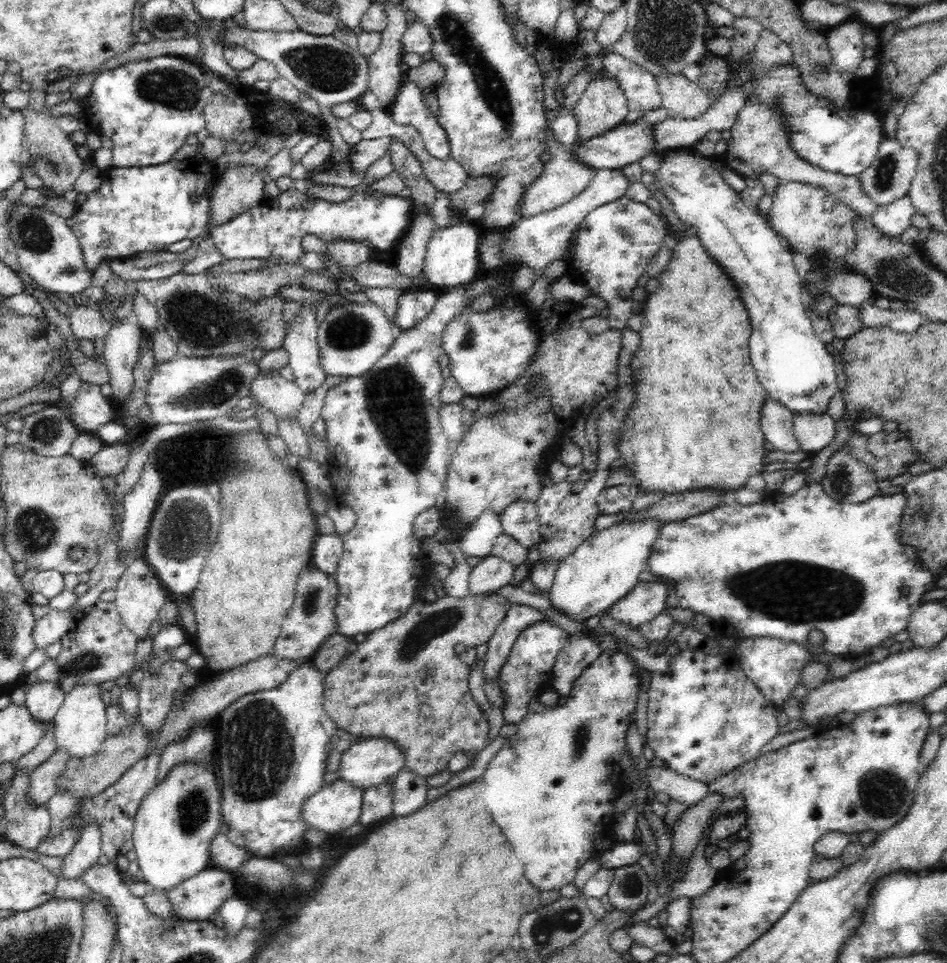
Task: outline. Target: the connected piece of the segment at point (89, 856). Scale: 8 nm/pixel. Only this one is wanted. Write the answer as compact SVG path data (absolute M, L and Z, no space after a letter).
M88 824L82 829L79 843L65 857L62 875L67 880L80 880L84 872L93 864L98 863L102 853L102 832L97 824Z

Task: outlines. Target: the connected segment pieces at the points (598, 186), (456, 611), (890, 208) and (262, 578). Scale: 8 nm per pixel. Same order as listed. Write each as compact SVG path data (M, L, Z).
M600 169L594 172L590 184L566 204L531 217L521 217L508 230L484 229L478 242L478 269L480 269L480 274L486 274L496 269L500 270L510 263L519 263L533 268L537 281L533 282L533 285L524 295L529 306L533 310L537 310L546 302L546 294L549 290L550 284L544 277L546 276L544 270L546 270L548 262L564 258L564 252L568 248L568 240L570 240L572 232L579 229L588 212L592 212L594 208L598 208L602 204L618 200L620 196L626 194L628 186L630 186L630 181L621 169Z
M497 593L469 594L464 598L445 595L432 602L414 601L400 618L366 633L365 640L357 643L353 652L324 675L323 707L326 714L337 728L349 732L355 739L368 736L392 738L403 754L403 768L421 777L427 778L446 770L448 761L456 752L467 756L479 753L488 744L488 715L470 693L468 677L471 668L460 660L456 646L462 644L470 648L487 643L511 606L508 599Z
M910 195L896 199L886 206L879 206L870 221L884 233L884 235L900 236L906 228L912 226L912 216L917 213L916 207L910 200Z
M258 428L235 433L230 440L235 456L224 473L226 478L220 482L219 533L189 599L197 623L196 650L204 656L206 666L220 673L271 654L284 618L293 606L298 574L312 559L314 540L320 534L315 513L308 506L308 485L270 449L264 435Z

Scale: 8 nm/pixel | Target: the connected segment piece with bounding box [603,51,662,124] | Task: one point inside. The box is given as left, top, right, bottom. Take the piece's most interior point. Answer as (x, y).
(641, 89)

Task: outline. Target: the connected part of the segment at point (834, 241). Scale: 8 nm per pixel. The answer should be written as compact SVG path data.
M780 179L772 195L772 209L766 217L769 225L787 241L792 252L800 252L810 259L822 251L832 257L851 257L855 247L853 224L860 214L822 187L806 183Z

